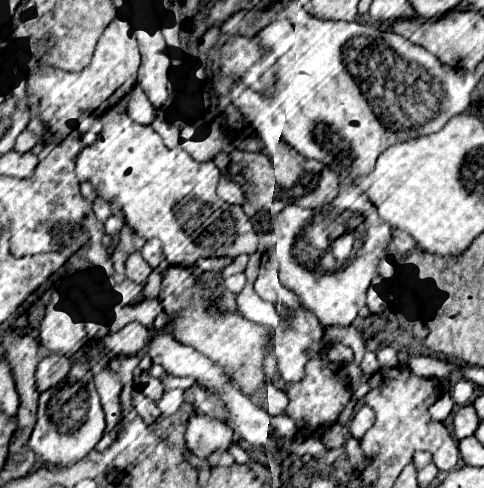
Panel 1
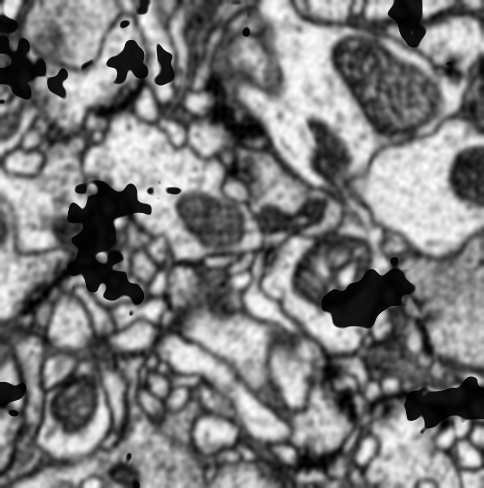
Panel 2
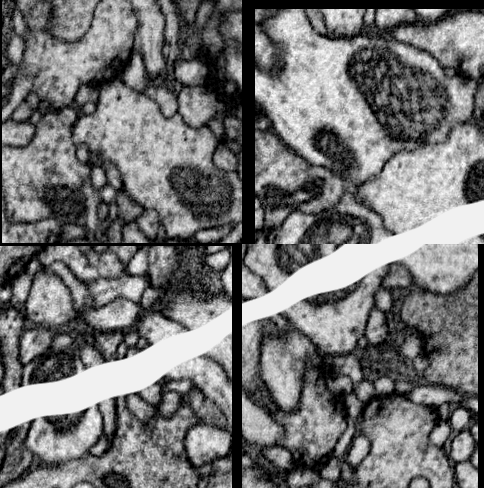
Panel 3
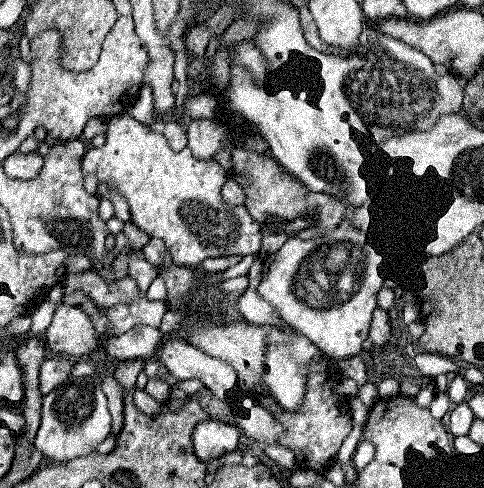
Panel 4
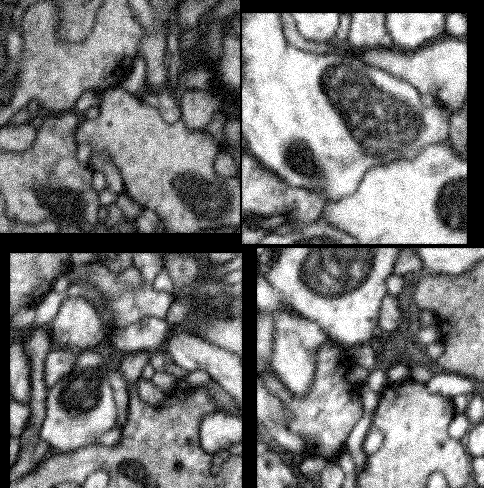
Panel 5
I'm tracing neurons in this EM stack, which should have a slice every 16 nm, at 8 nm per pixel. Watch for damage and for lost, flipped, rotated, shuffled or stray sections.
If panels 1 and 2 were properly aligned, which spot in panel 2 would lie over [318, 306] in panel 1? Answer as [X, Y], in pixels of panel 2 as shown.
[322, 335]

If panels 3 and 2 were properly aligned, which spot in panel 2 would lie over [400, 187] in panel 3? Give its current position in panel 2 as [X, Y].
[388, 179]

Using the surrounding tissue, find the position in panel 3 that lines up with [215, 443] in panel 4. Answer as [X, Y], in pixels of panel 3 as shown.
[208, 449]

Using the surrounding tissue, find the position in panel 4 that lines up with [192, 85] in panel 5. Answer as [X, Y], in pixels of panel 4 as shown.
[199, 113]

